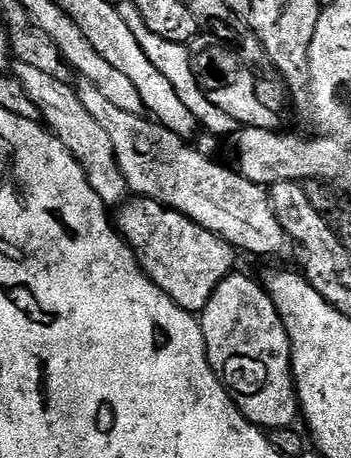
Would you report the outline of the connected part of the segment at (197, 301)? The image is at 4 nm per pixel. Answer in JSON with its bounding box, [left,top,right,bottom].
[117,197,237,316]

